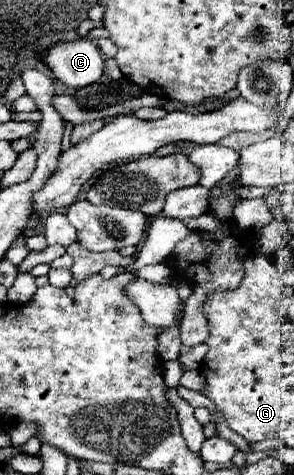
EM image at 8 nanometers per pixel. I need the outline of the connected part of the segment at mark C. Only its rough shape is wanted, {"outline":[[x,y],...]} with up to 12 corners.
{"outline":[[87,38],[57,44],[41,58],[71,88],[105,72],[101,50]]}

